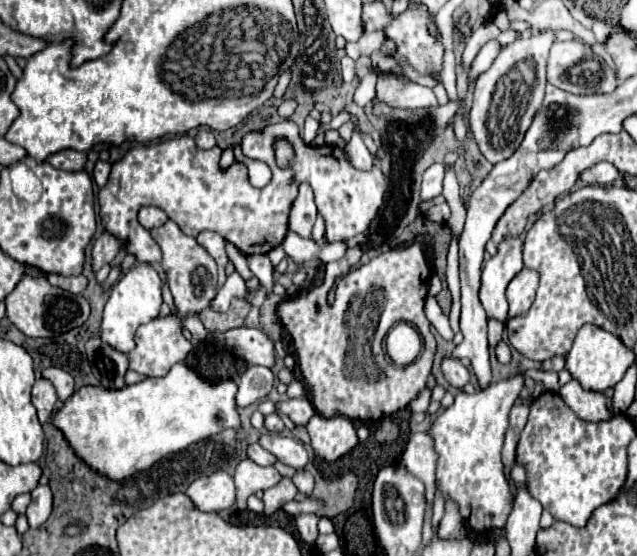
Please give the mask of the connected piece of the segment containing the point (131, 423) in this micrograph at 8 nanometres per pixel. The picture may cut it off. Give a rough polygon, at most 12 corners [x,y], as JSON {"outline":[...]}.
{"outline":[[180,361],[120,391],[82,387],[52,423],[122,481],[222,429],[236,379]]}

